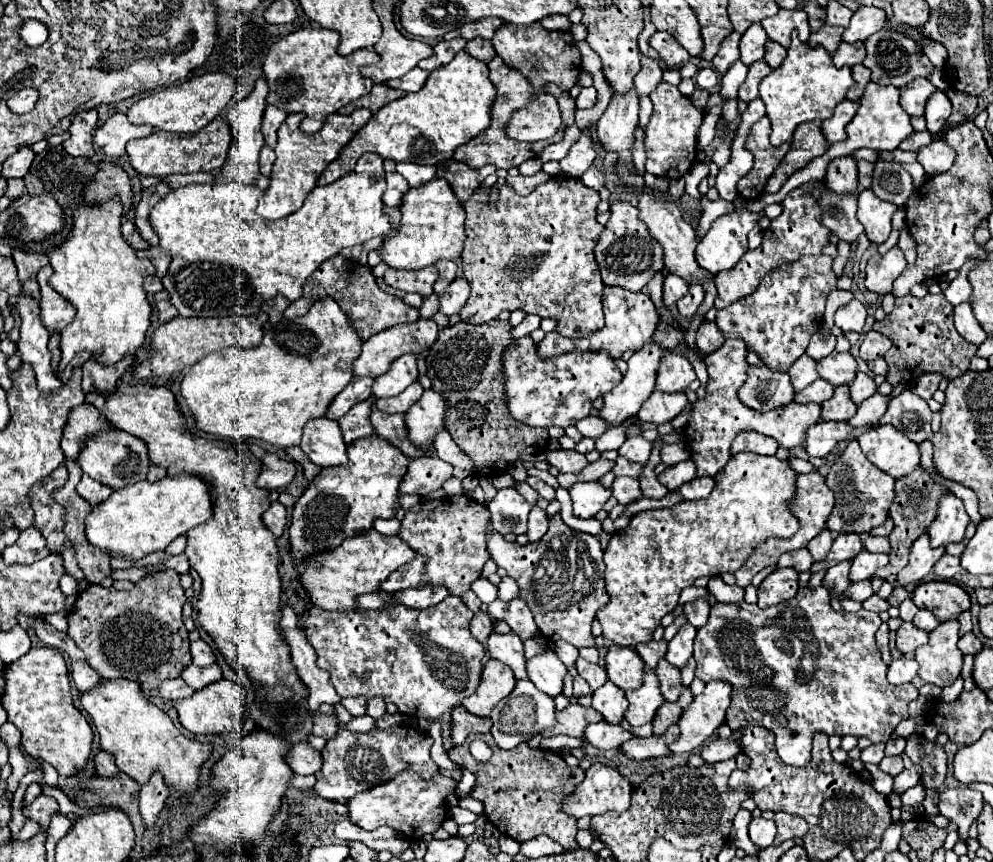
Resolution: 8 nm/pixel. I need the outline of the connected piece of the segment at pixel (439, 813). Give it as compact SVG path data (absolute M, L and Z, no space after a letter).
M407 769L397 773L387 783L373 787L369 791L357 793L349 799L349 819L361 829L377 829L387 825L397 833L407 835L407 839L421 839L423 835L435 833L447 819L447 797L457 789L457 781L437 773L433 779L423 779L415 771Z

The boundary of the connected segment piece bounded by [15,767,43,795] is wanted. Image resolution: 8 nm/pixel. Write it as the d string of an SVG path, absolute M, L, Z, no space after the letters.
M39 767L37 771L31 771L31 773L27 773L23 779L21 779L21 785L19 785L19 789L15 791L15 793L21 793L21 795L25 795L25 789L27 789L27 785L31 785L33 781L39 781L39 783L43 783L43 769Z

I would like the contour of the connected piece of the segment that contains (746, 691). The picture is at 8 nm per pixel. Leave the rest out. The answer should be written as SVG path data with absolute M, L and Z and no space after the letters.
M823 585L815 587L815 589L813 587L801 587L797 591L797 595L791 597L789 601L777 603L777 605L767 607L767 609L759 609L757 605L749 605L745 601L739 601L739 603L715 603L711 607L709 621L703 627L699 627L697 635L695 635L695 645L693 645L693 657L697 661L695 677L699 677L701 681L721 679L721 681L731 683L731 687L733 687L733 691L731 691L731 705L729 705L727 715L725 715L725 723L731 727L731 731L741 731L745 727L763 727L763 729L769 729L777 737L775 745L777 745L779 757L785 763L793 763L795 767L803 767L811 759L811 735L815 731L821 731L821 733L827 733L827 735L839 735L839 737L845 737L845 735L869 737L873 743L887 743L889 737L893 735L897 723L909 717L907 705L913 699L917 699L919 693L917 693L917 689L911 683L909 685L899 685L899 687L887 683L887 679L885 679L887 665L881 661L881 653L879 653L879 649L875 645L875 631L879 629L879 625L881 625L881 619L873 611L865 611L865 609L861 609L857 613L837 613L837 611L833 611L829 593L827 593L827 589Z

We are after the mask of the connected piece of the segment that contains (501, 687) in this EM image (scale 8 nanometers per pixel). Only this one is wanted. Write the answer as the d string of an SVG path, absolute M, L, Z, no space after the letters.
M489 659L481 673L481 683L475 689L471 697L463 701L463 707L477 715L477 717L489 717L491 709L505 699L515 687L515 677L511 675L509 667L503 667L497 659Z

